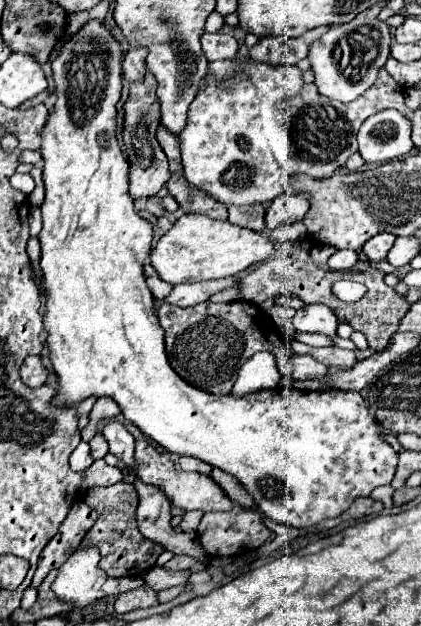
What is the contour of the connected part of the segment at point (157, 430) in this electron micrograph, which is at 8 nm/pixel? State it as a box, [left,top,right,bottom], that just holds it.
[40,20,398,528]

